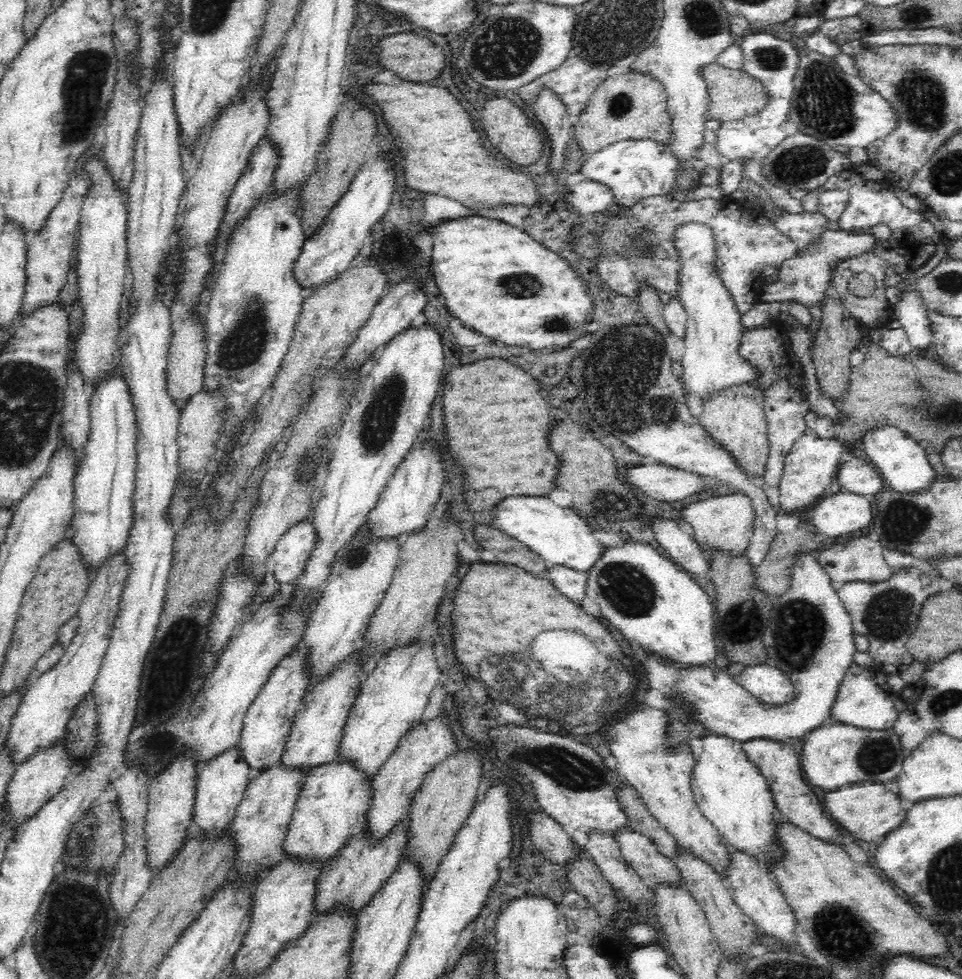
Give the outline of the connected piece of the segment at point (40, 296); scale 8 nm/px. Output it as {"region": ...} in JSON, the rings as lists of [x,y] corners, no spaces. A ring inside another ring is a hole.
{"region":[[[83,172],[76,175],[70,181],[66,188],[62,200],[50,212],[48,222],[42,232],[38,232],[30,246],[27,247],[26,264],[26,294],[22,302],[22,313],[24,316],[30,316],[40,305],[47,305],[58,301],[58,294],[66,282],[66,274],[70,270],[74,246],[76,246],[76,234],[80,225],[80,215],[84,198],[88,196],[92,188],[90,173]]]}

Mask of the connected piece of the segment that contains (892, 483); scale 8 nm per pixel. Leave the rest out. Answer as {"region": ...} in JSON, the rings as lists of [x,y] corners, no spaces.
{"region":[[[880,428],[876,432],[870,430],[864,436],[862,443],[871,464],[879,470],[887,487],[896,492],[916,494],[932,488],[932,484],[939,478],[924,447],[915,440],[906,438],[904,432],[896,428]]]}

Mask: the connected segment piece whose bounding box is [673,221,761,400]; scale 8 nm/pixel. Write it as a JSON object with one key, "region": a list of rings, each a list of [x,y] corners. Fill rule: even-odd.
{"region":[[[684,221],[673,232],[673,246],[679,257],[679,271],[677,272],[677,297],[682,301],[687,312],[686,334],[684,334],[684,356],[682,358],[683,376],[681,379],[685,391],[692,391],[701,398],[708,400],[714,392],[720,392],[727,386],[751,383],[761,376],[759,368],[741,356],[740,340],[749,332],[742,324],[742,313],[736,309],[736,301],[732,291],[724,285],[720,277],[720,269],[716,267],[716,233],[710,225],[700,221]]]}

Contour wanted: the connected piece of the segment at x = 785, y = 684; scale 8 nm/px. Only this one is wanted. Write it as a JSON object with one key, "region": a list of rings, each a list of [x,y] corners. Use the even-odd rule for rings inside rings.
{"region":[[[745,665],[742,672],[734,679],[750,694],[766,705],[779,705],[792,700],[795,688],[786,673],[775,666]]]}

